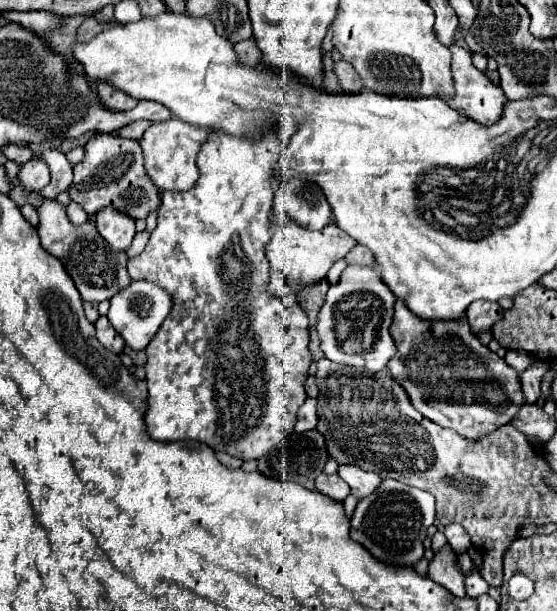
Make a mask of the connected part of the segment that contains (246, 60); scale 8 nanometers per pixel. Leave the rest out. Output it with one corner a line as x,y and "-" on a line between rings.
248,38
248,40
244,40
244,42
238,42
236,46
234,46
234,50
236,50
236,54
238,54
238,62
242,64
242,66
256,66
256,62
260,62
260,50
256,48
256,42
254,42
254,38

